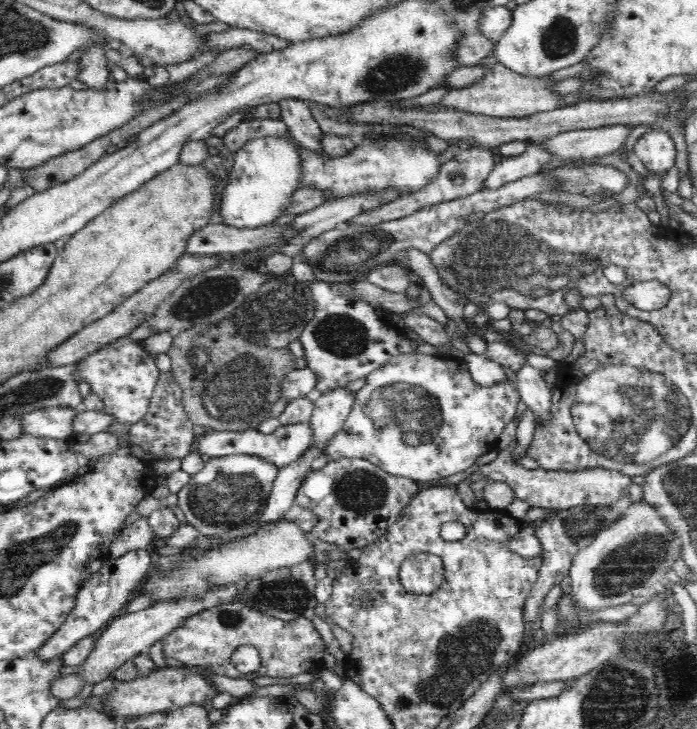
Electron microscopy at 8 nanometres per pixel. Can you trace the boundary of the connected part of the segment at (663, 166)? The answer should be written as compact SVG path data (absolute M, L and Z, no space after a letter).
M650 130L636 141L633 153L649 170L658 174L666 174L677 158L675 142L667 132Z

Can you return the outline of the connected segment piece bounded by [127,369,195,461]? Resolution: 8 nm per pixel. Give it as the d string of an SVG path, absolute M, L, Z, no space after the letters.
M172 369L161 372L152 389L149 408L144 418L130 426L127 436L132 445L140 446L146 454L164 460L182 460L191 450L194 424L186 414L183 404L183 389Z

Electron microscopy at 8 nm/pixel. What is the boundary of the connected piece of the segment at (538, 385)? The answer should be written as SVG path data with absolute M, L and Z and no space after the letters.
M526 363L518 368L515 374L521 400L534 411L534 416L538 415L540 419L545 419L550 413L552 390L546 388L540 370Z

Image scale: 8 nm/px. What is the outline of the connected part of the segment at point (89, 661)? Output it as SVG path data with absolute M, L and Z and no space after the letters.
M230 584L226 588L210 588L210 592L204 598L180 598L176 602L160 602L160 604L149 606L127 615L116 616L108 626L106 626L98 635L95 635L95 641L92 647L93 651L76 668L76 674L84 680L85 684L96 684L112 676L115 670L118 670L125 662L147 651L150 645L158 642L164 635L167 635L173 628L176 628L184 619L191 614L200 612L205 608L218 605L219 599L232 600L235 595L235 584Z

